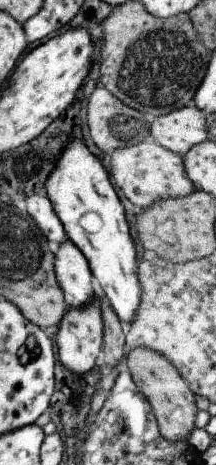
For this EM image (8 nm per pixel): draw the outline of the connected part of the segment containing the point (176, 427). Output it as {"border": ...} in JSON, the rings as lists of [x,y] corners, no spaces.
{"border":[[[144,347],[128,351],[124,367],[128,369],[138,392],[148,401],[161,437],[170,443],[187,441],[190,431],[195,427],[197,409],[194,394],[190,392],[176,369],[162,355]]]}

